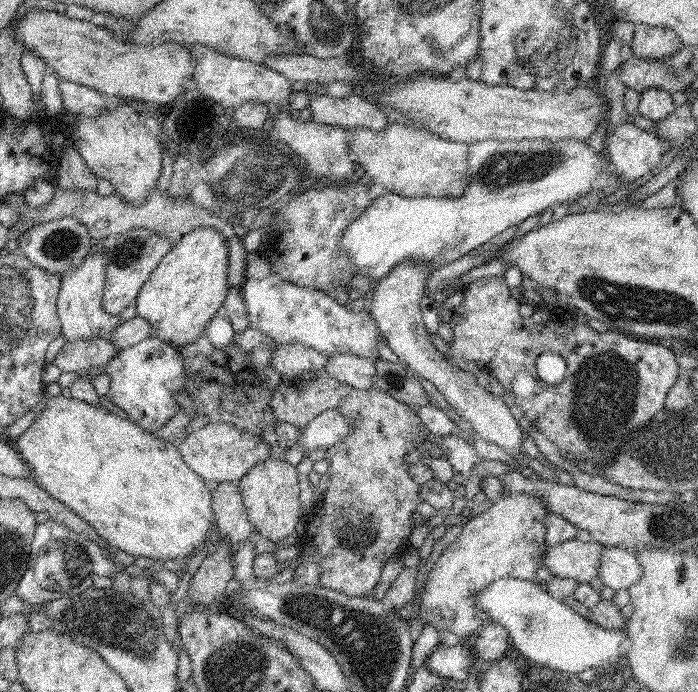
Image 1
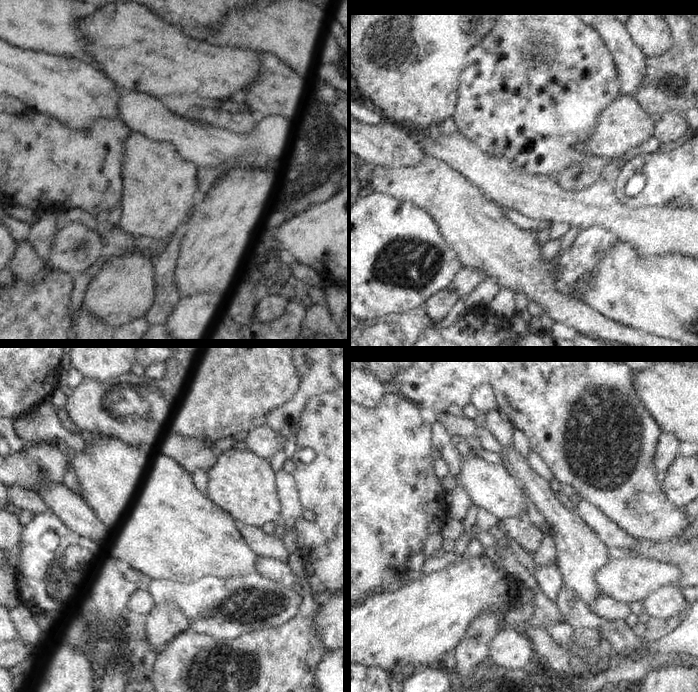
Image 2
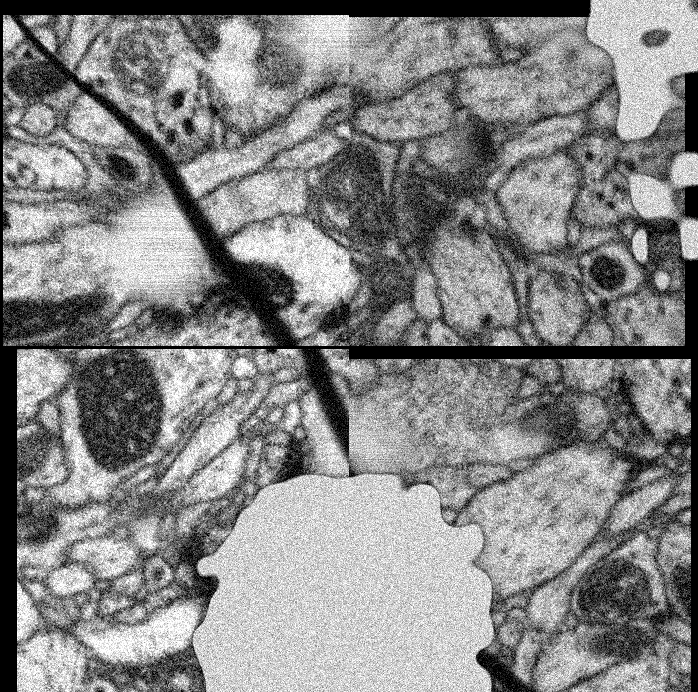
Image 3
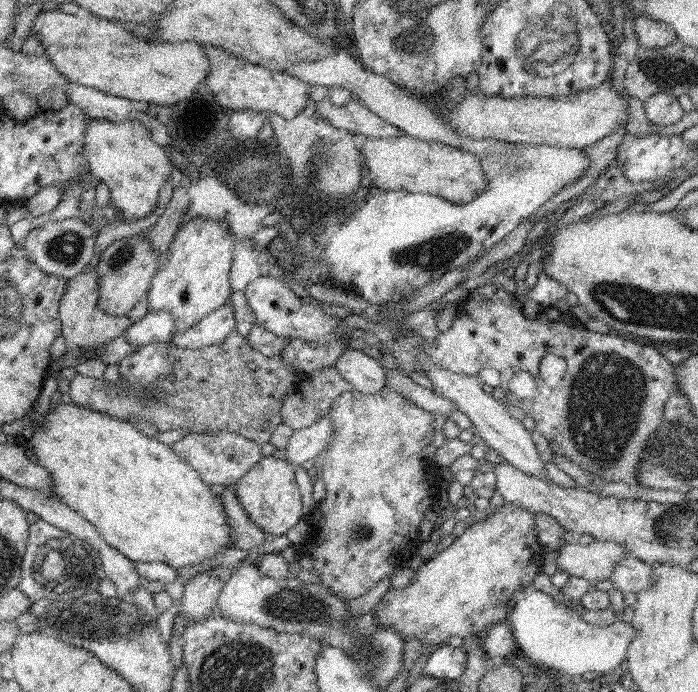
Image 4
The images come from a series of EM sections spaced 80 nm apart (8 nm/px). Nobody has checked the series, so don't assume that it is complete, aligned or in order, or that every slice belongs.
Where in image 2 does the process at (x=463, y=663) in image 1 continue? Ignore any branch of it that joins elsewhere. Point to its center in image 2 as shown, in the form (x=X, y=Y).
(x=432, y=682)

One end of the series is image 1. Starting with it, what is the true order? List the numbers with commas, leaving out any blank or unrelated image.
1, 4, 3, 2

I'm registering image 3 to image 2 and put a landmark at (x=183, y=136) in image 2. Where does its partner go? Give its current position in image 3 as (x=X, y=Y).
(x=504, y=160)

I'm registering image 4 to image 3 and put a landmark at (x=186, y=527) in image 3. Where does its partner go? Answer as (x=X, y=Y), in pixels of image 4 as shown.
(x=540, y=534)

